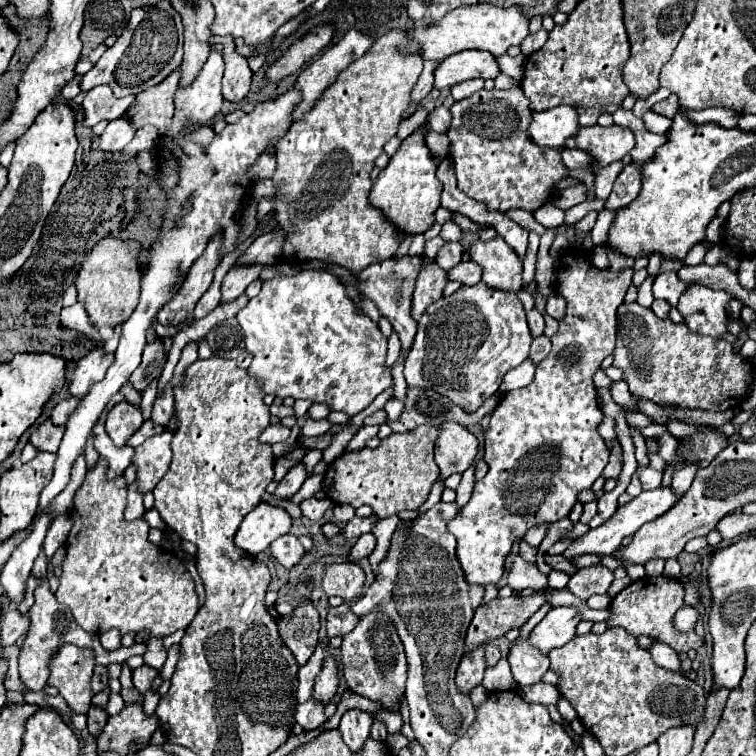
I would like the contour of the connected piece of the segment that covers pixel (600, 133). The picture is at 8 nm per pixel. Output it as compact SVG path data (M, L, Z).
M617 124L609 128L579 128L579 132L575 134L575 144L579 150L585 150L591 156L591 170L597 172L609 162L621 160L633 148L633 132Z

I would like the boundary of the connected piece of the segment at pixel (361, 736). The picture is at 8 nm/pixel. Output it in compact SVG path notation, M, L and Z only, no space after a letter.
M349 710L343 714L339 732L343 734L345 744L351 752L361 752L365 740L369 738L369 730L373 724L373 714L361 710Z

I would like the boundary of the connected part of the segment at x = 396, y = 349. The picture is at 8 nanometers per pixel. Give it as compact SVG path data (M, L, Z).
M395 331L388 338L388 350L386 357L386 366L392 366L398 359L401 351L401 343Z

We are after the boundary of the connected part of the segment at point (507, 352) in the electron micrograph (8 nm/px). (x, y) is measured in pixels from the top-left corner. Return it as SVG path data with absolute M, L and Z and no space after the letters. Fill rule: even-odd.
M483 282L461 286L455 294L433 302L421 316L403 374L409 386L437 390L471 414L499 390L505 372L529 356L531 340L525 310L515 292L493 290Z

